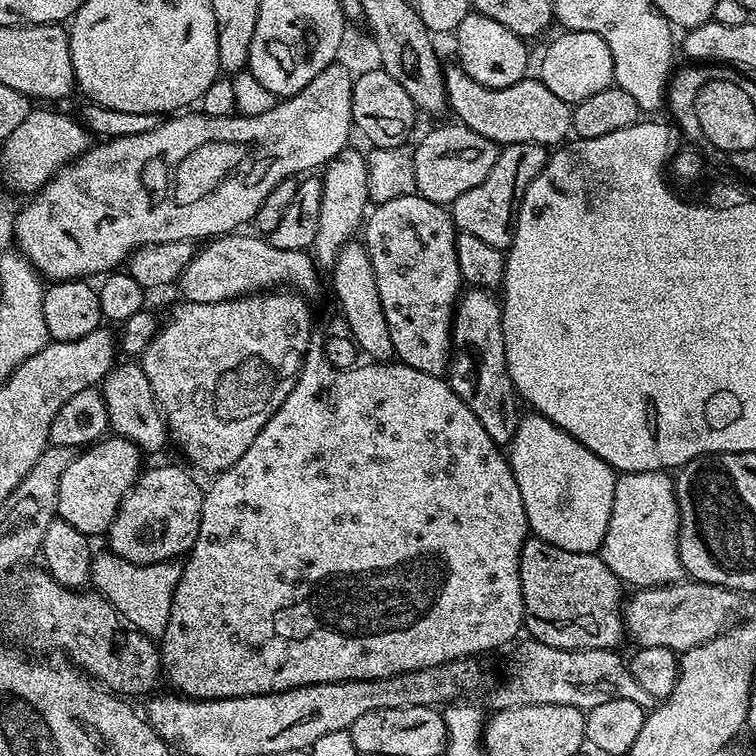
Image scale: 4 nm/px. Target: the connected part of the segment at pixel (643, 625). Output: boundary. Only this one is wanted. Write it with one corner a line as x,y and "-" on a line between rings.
693,580
664,584
661,588
641,588
631,594
633,596
627,597
622,608
622,619
627,639
637,640
635,643
641,648
666,646
678,654
688,651
694,646
705,644
724,631
733,621
731,619
741,610
743,600
743,597
732,589

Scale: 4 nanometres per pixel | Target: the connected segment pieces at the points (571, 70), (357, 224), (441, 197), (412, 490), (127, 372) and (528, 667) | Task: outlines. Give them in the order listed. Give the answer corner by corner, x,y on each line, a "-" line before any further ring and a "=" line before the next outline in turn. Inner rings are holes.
567,30
559,34
561,36
557,40
549,42
548,49
540,60
538,78
544,83
546,90
558,94
562,102
575,106
586,98
613,87
614,58
610,54
610,46
606,46
606,42
598,38
598,34
=
355,146
341,150
339,154
322,169
322,210
318,210
318,234
314,234
314,242
310,249
317,265
321,269
331,270
338,258
338,250
353,239
352,236
361,231
370,208
368,191
366,190
366,156
=
451,122
441,128
432,128
412,149
414,154
414,182
416,192
435,204
452,205
466,190
474,190
478,182
486,182
500,148
494,142
474,134
465,124
=
323,343
309,344
304,355
304,365
300,367
300,373
290,394
286,394
286,402
282,402
282,406
270,418
270,422
266,422
266,426
262,426
262,430
258,430
258,438
254,438
254,442
250,442
250,450
246,450
246,454
242,454
242,458
238,458
238,462
234,462
234,466
219,473
213,479
216,481
212,485
207,485
202,502
202,522
198,526
198,538
194,542
191,552
183,561
178,586
170,606
170,618
166,622
162,639
158,644
163,675
166,680
168,676
169,682
176,687
173,689
179,695
187,696
189,700
221,700
235,696
281,692
307,684
390,678
394,674
422,670
430,666
445,664
451,660
476,658
479,657
479,652
492,652
495,648
502,647
503,644
511,645
521,635
519,632
522,632
525,627
525,617
522,582
519,580
519,562
522,546
530,539
530,529
526,510
522,506
522,494
518,494
518,482
514,478
512,467
508,464
507,455
502,451
501,445
496,444
494,438
490,438
490,434
486,434
486,426
482,426
482,422
478,422
478,418
474,418
474,410
470,410
470,406
466,406
466,402
462,402
462,398
458,398
458,394
454,394
447,379
434,374
426,374
422,370
414,370
414,366
392,362
387,365
388,380
380,380
380,368
381,365
376,362
364,362
355,368
335,368
330,366
330,362
326,358
=
136,362
117,363
102,381
104,401
108,407
108,423
115,435
126,438
139,446
141,453
160,452
164,443
169,443
168,424
164,421
164,413
154,398
154,390
150,386
150,378
146,378
143,368
=
533,638
524,639
511,649
512,661
508,664
508,673
505,674
504,681
488,696
493,709
545,704
574,706
587,710
602,702
610,702
613,698
626,698
629,702
638,702
638,706
645,710
653,707
652,696
646,694
642,686
638,686
634,674
630,674
628,669
628,660
620,657
619,651
611,648
555,649
554,646
544,645

